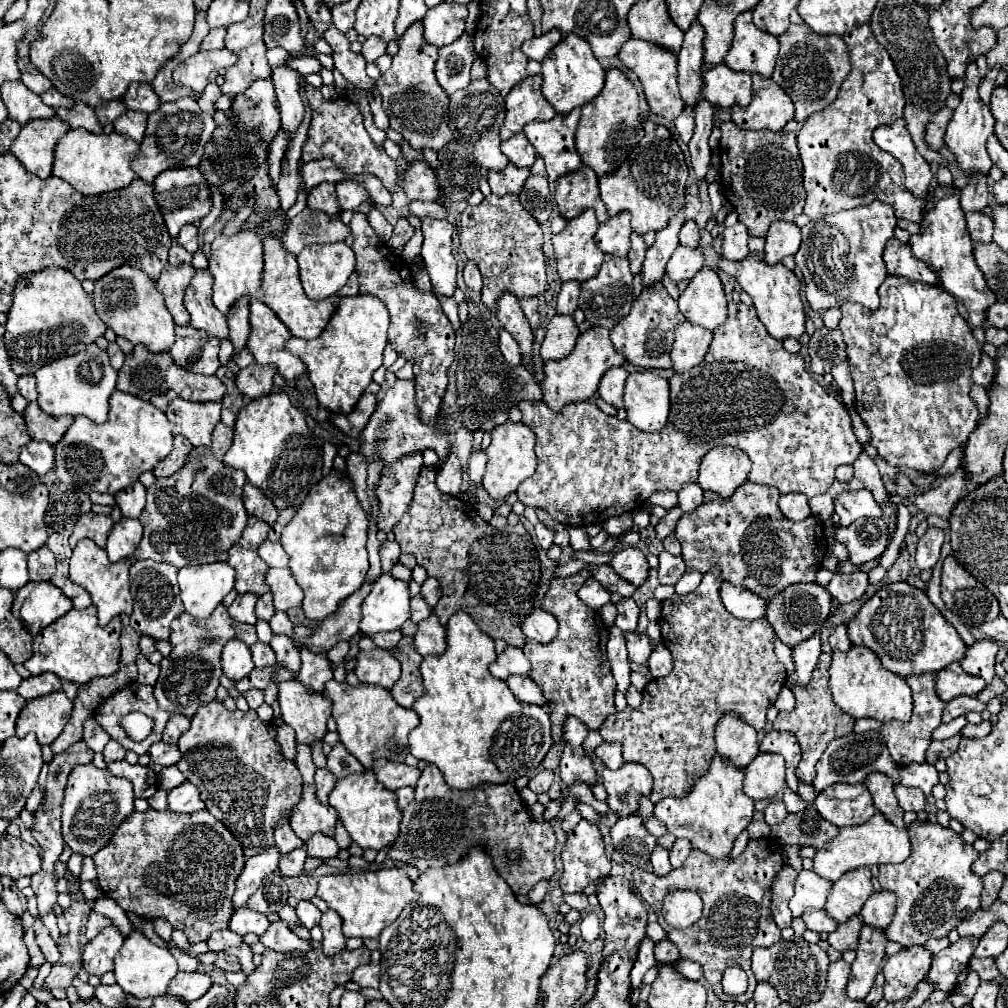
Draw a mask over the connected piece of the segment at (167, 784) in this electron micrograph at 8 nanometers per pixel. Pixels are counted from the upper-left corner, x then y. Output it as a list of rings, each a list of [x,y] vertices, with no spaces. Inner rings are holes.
[[[176,766],[162,768],[160,774],[158,774],[158,786],[162,790],[166,790],[166,792],[172,790],[172,788],[176,788],[178,784],[184,784],[184,782],[186,782],[186,778],[184,778],[184,774]]]

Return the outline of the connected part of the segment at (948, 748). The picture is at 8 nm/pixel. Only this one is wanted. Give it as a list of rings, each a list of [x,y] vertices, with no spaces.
[[[956,734],[956,736],[946,738],[946,740],[934,740],[934,742],[928,746],[928,750],[926,750],[926,762],[934,764],[934,762],[940,760],[940,758],[948,758],[952,752],[956,752],[960,738],[962,738],[962,736]]]

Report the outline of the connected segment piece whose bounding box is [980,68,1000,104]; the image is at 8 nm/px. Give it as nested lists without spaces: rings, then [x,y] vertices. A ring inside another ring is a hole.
[[[992,68],[992,70],[988,70],[986,78],[984,78],[982,84],[980,84],[980,98],[984,100],[984,104],[990,104],[990,96],[992,96],[992,90],[994,90],[994,86],[996,86],[998,72],[1000,72],[1000,68]]]

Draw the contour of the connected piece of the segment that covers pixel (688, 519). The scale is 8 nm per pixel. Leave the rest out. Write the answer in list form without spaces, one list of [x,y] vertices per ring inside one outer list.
[[[752,482],[742,484],[728,500],[716,496],[714,492],[704,492],[702,506],[698,506],[692,514],[684,514],[676,526],[676,538],[682,544],[682,558],[686,562],[686,568],[704,574],[712,566],[720,566],[726,582],[734,586],[744,586],[766,600],[772,600],[790,584],[812,582],[826,554],[824,526],[816,516],[810,516],[804,522],[786,520],[778,508],[778,498],[780,492],[776,488]]]

